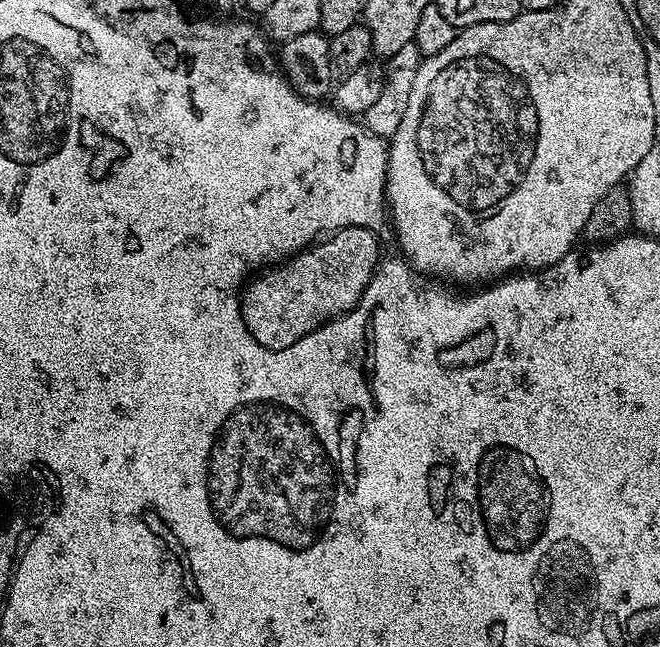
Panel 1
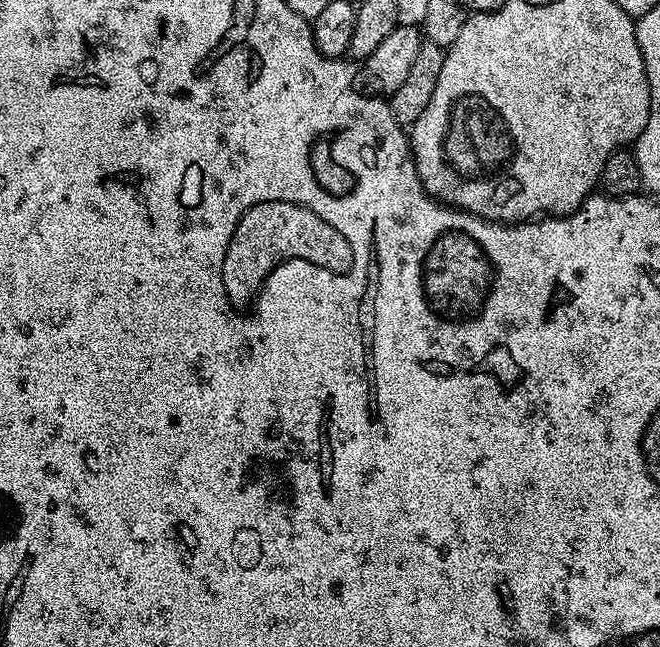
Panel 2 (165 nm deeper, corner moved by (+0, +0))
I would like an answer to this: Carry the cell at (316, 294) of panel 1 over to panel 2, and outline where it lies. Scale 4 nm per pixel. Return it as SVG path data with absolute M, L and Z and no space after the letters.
M292 202L256 203L243 212L223 256L223 290L233 307L240 308L255 299L269 273L284 261L310 262L334 273L348 272L353 250L334 226L308 207Z

